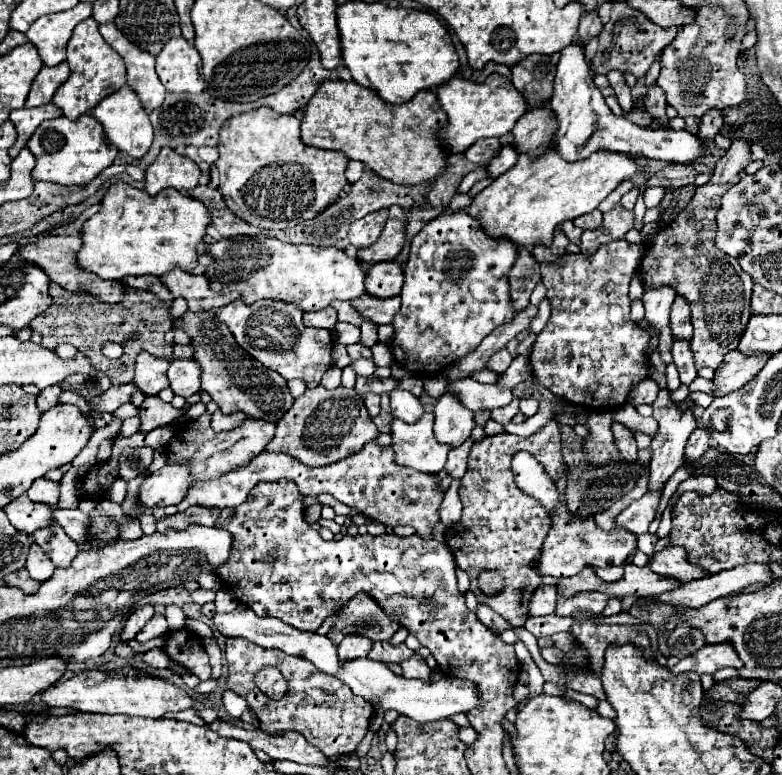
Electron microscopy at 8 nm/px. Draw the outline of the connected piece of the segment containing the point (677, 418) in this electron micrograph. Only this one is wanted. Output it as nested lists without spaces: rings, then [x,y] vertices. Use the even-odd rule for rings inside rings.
[[[660,390],[656,402],[652,404],[654,418],[658,422],[658,434],[652,438],[652,460],[650,460],[650,490],[662,490],[668,478],[682,466],[684,462],[684,446],[688,442],[688,436],[696,428],[696,420],[692,416],[692,410],[680,410],[676,402],[670,400],[668,390]]]

